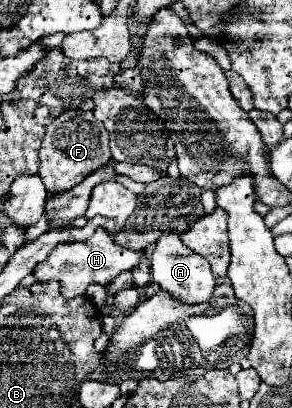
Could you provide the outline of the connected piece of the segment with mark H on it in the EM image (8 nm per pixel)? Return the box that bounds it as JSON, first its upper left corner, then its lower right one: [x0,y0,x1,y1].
[34,228,146,298]

